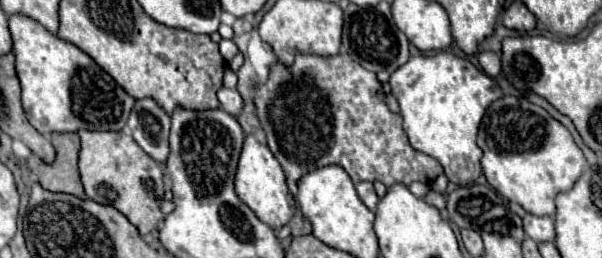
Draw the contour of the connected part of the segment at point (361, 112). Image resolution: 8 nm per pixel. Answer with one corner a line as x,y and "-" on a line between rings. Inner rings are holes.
297,54
293,66
273,64
269,80
263,86
255,88
255,106
257,106
257,118
267,134
267,146
283,166
287,178
291,182
297,182
303,174
313,172
317,168
337,164
341,166
351,180
363,182
383,182
385,186
395,184
411,184
411,182
425,182
431,184
439,174
443,174
441,164
411,148
407,142
407,134
403,132
403,118
401,114
393,114
385,104
385,94
381,88
381,82
377,80
377,74
371,70
365,70
347,54
337,54
331,58
319,58
313,54

